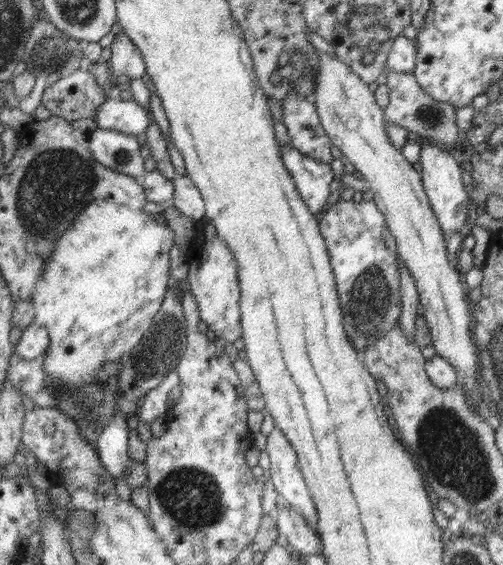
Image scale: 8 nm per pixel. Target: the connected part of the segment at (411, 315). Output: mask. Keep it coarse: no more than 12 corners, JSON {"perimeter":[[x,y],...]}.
{"perimeter":[[399,261],[399,326],[412,338],[419,297],[408,268]]}

